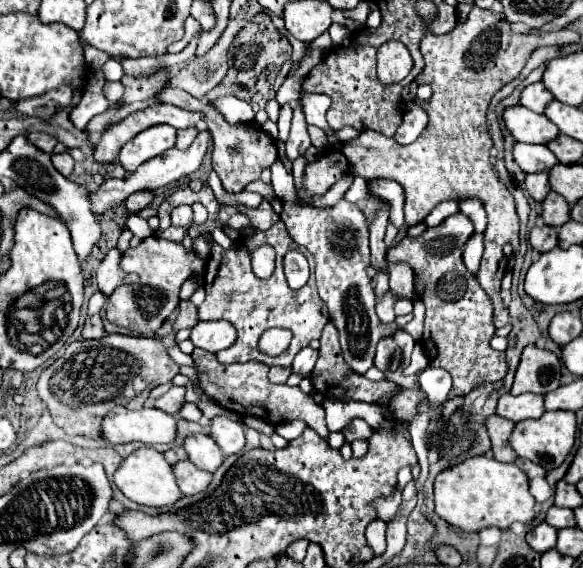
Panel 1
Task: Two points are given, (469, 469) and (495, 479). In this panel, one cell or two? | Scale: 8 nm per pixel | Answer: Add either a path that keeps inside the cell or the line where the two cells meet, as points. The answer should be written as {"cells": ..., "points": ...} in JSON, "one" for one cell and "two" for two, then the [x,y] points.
{"cells":"one","points":[[482,477]]}

